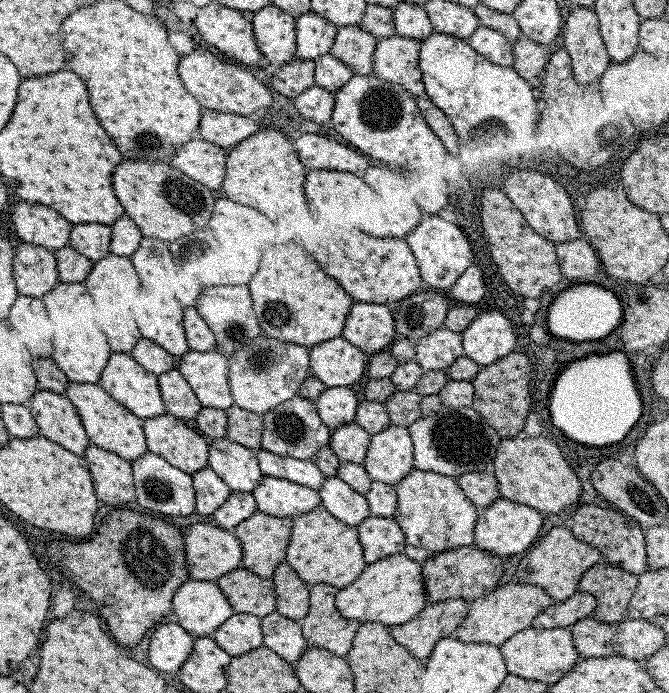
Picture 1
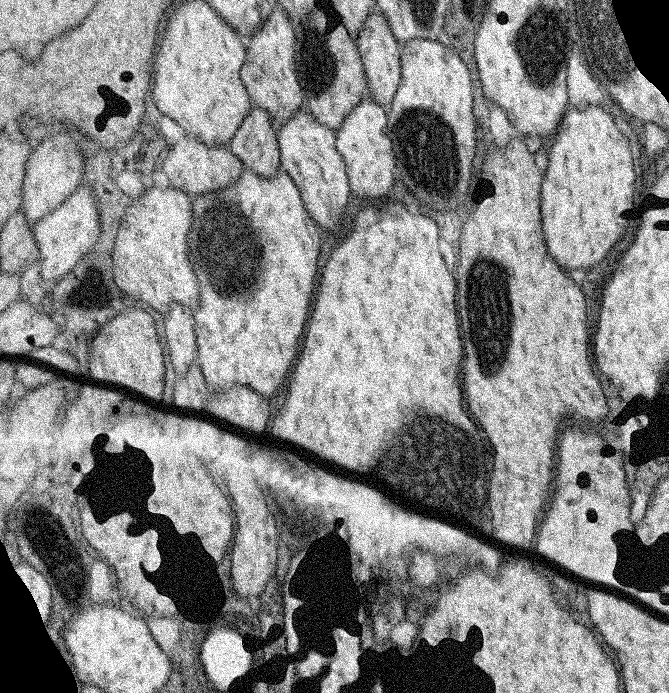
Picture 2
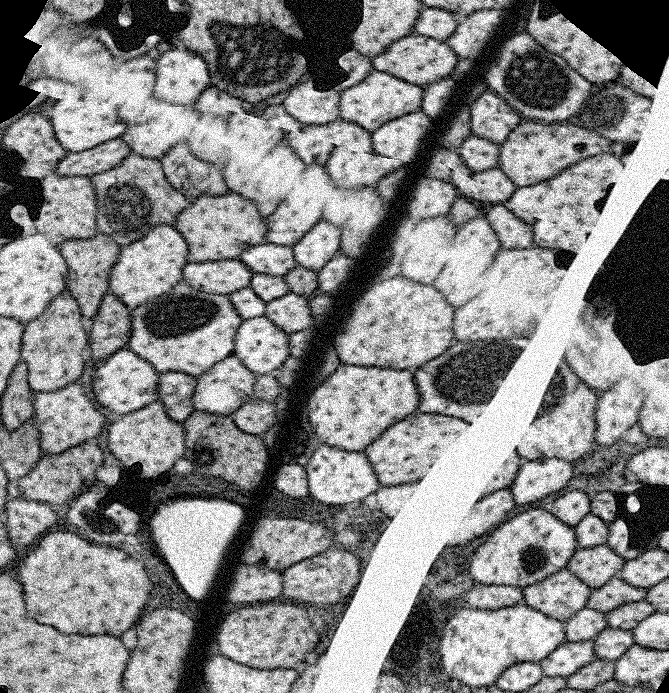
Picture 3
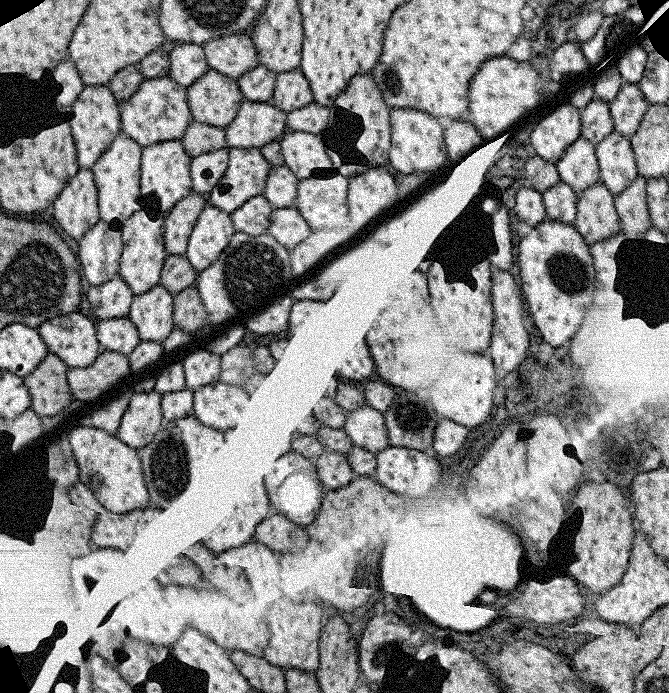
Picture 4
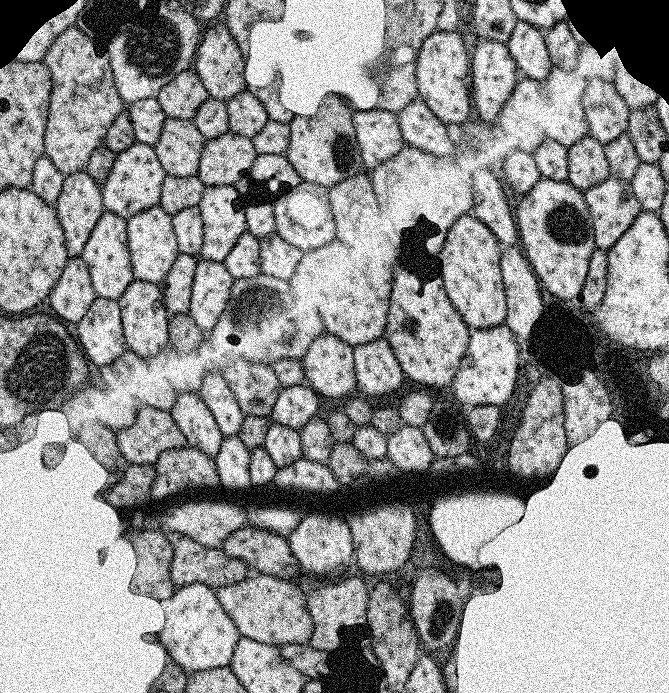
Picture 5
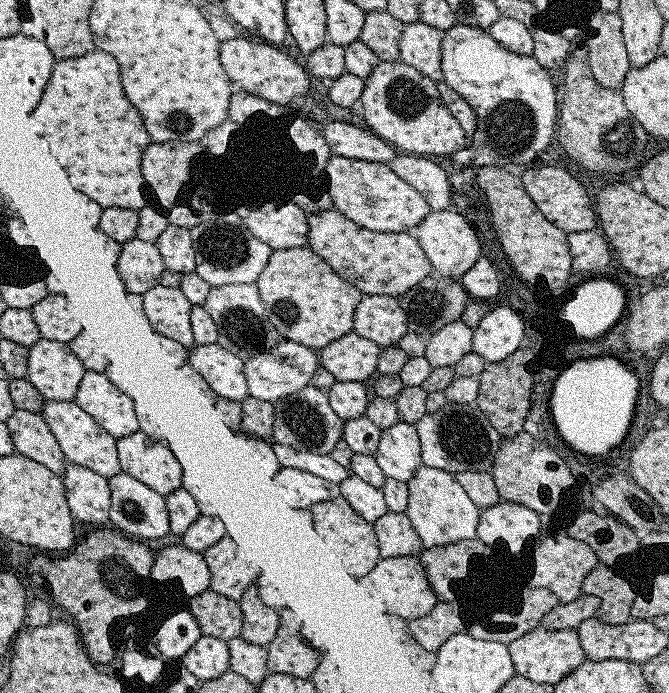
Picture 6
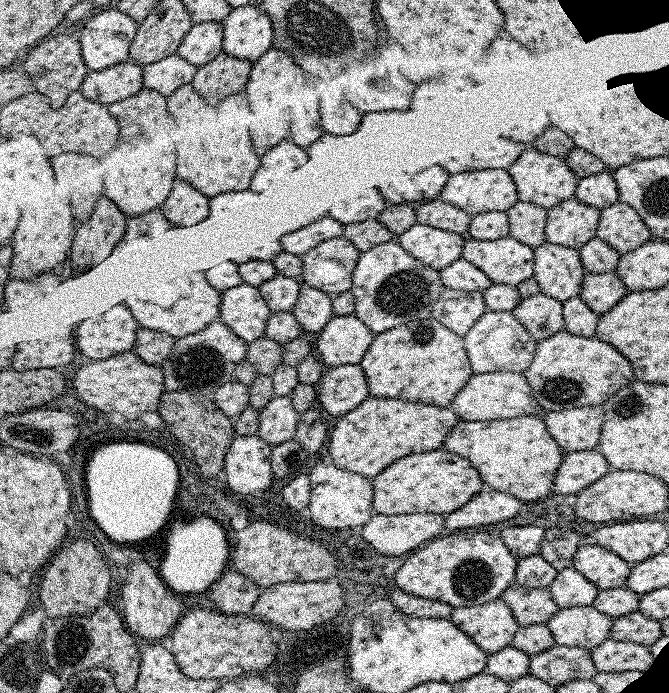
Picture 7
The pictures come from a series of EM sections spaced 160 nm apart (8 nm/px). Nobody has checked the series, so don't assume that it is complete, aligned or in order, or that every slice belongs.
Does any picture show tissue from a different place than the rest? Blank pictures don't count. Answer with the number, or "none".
2

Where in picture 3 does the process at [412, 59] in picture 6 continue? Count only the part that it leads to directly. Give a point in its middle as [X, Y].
[561, 595]

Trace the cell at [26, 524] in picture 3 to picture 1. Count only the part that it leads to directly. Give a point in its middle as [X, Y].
[666, 547]

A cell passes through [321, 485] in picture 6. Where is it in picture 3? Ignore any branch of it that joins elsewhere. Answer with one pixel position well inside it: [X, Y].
[291, 219]

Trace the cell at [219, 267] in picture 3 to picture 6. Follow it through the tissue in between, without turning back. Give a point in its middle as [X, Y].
[397, 538]

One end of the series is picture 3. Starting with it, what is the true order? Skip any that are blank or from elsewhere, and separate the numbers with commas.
3, 4, 5, 7, 1, 6

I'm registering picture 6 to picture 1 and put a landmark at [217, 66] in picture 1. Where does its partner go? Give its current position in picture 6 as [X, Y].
[250, 45]

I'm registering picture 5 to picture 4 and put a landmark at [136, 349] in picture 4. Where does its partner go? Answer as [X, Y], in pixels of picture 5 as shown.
[175, 398]

